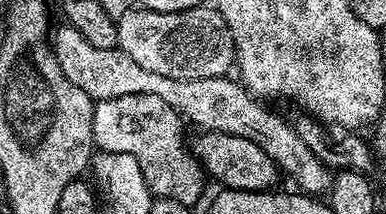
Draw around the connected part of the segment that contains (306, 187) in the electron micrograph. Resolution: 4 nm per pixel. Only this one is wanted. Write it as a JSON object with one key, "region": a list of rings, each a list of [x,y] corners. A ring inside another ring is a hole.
{"region":[[[62,24],[52,34],[54,58],[60,64],[64,76],[76,84],[95,103],[112,100],[116,96],[132,96],[147,94],[160,96],[164,104],[168,104],[175,112],[181,114],[187,123],[190,122],[202,132],[211,134],[227,134],[228,136],[244,136],[244,140],[252,140],[252,144],[260,144],[268,156],[277,164],[279,171],[295,182],[299,191],[310,196],[322,196],[332,186],[332,170],[325,162],[321,162],[300,140],[289,121],[285,122],[278,114],[269,110],[269,105],[255,98],[241,81],[233,77],[205,78],[204,80],[172,80],[172,76],[160,76],[160,72],[148,72],[148,68],[140,68],[132,56],[128,56],[117,48],[92,48],[80,32],[71,26]]]}

